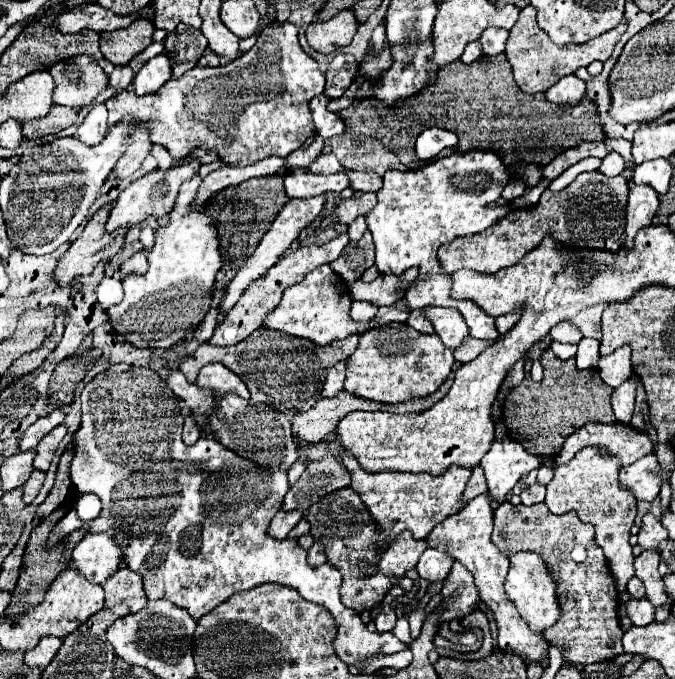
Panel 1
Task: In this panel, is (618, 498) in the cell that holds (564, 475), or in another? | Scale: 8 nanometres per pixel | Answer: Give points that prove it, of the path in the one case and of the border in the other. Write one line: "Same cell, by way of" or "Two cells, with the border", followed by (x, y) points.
Same cell, by way of (595, 478)

